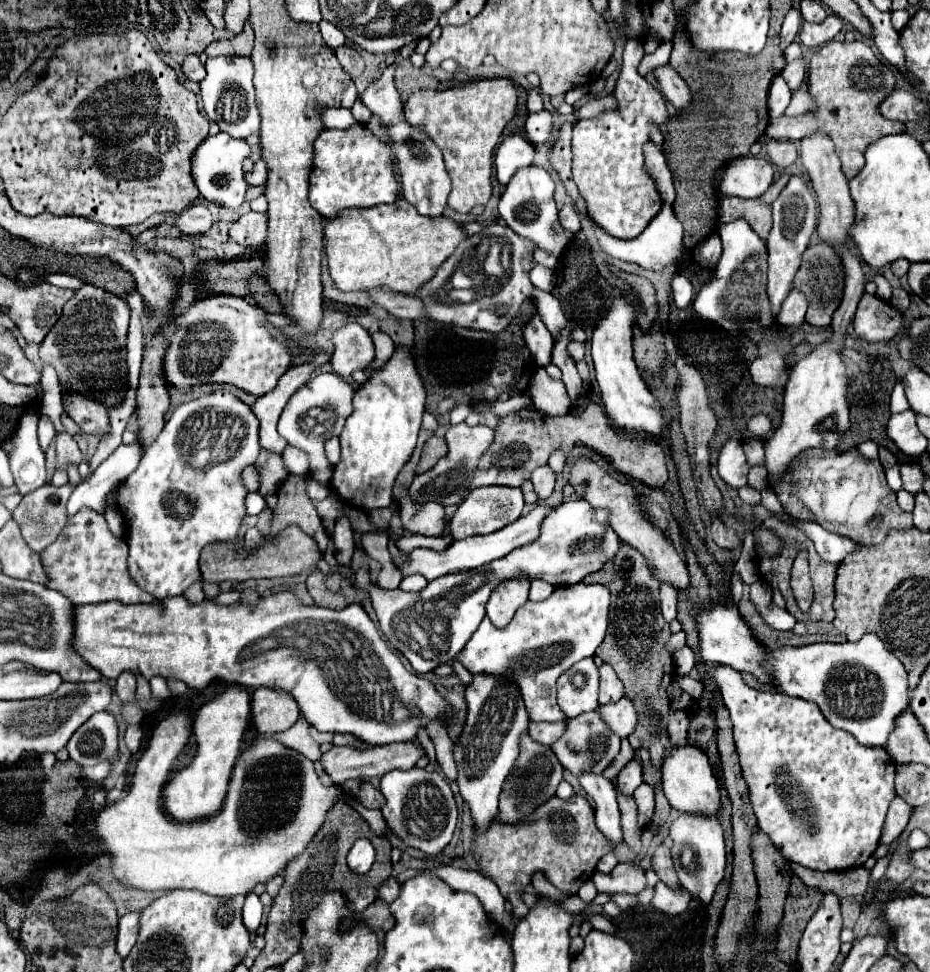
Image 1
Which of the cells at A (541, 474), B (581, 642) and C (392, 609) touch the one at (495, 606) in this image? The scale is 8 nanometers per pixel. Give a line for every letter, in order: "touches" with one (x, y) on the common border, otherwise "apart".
A: apart
B: touches (510, 620)
C: touches (497, 586)

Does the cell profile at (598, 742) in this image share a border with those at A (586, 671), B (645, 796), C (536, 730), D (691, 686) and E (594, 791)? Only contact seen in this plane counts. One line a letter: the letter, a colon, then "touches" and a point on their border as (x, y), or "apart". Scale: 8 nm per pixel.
A: touches (581, 713)
B: apart
C: touches (560, 736)
D: apart
E: touches (589, 771)

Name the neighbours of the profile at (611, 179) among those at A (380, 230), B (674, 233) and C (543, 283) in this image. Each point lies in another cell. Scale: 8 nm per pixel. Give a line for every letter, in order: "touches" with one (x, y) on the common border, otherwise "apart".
A: apart
B: touches (628, 238)
C: apart

